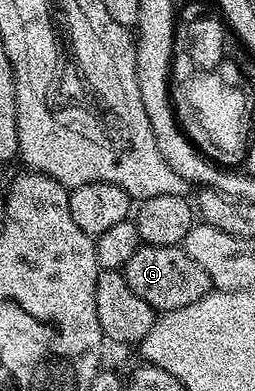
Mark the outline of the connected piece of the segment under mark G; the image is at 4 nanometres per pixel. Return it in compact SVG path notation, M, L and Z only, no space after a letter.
M141 246L121 271L129 290L133 290L137 298L149 302L149 306L159 314L181 310L181 306L189 306L213 290L209 274L205 274L189 254L185 254L182 246Z

